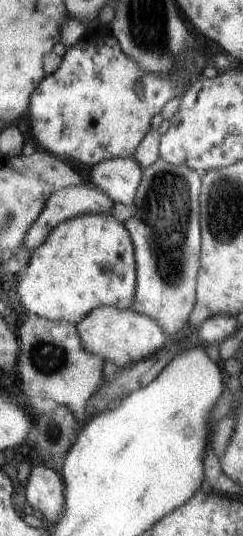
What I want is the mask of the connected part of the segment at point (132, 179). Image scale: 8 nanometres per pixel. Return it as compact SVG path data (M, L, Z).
M134 157L111 158L93 167L93 181L116 202L136 206L145 168Z

